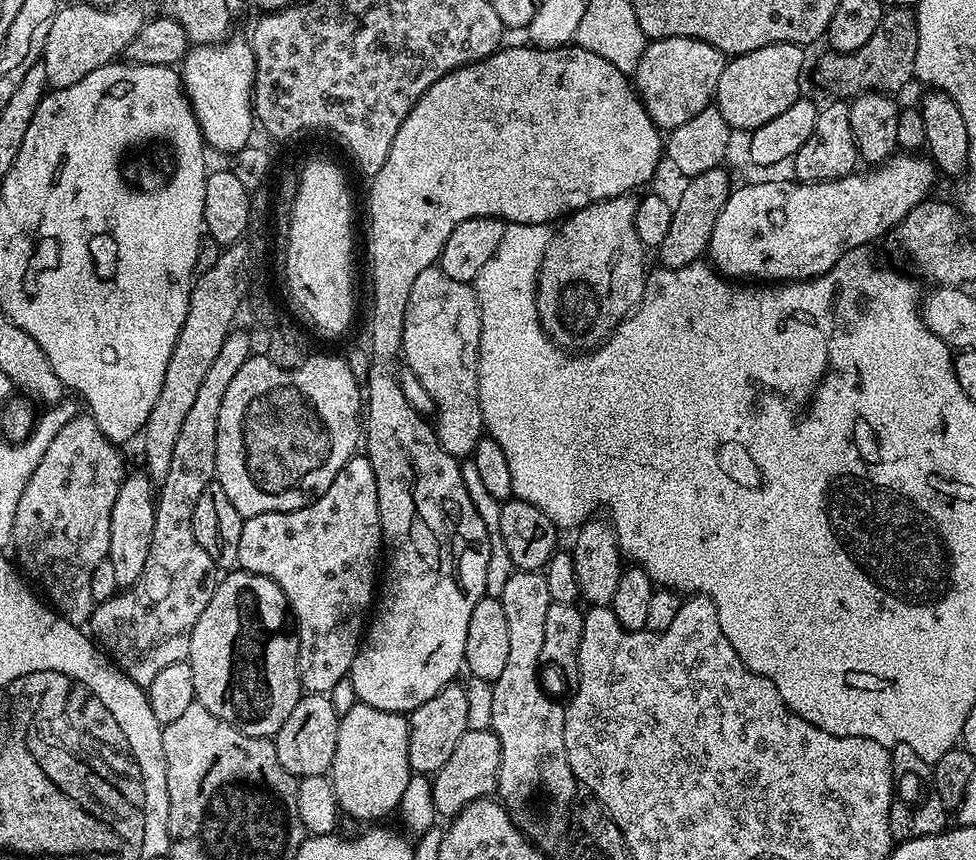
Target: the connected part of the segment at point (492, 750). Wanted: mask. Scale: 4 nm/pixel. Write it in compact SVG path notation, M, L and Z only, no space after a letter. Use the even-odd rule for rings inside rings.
M469 728L464 732L462 738L458 738L458 746L454 746L446 766L442 766L431 777L437 817L451 818L459 814L470 802L491 797L496 792L496 779L501 762L502 746L491 728Z

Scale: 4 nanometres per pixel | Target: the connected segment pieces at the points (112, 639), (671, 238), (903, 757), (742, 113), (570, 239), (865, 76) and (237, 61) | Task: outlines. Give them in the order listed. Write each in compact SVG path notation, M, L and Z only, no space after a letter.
M229 332L226 342L218 350L218 358L214 358L214 366L202 378L202 387L198 389L196 399L178 433L178 442L174 446L174 459L170 461L170 474L166 474L164 483L159 485L156 513L154 514L154 538L150 538L150 555L146 557L146 570L142 570L142 578L133 588L117 591L116 595L106 601L97 603L92 609L87 627L97 645L106 653L109 660L133 680L138 687L145 690L154 682L154 678L166 666L174 666L174 662L185 662L190 650L190 633L194 622L202 618L202 610L206 610L206 602L214 594L218 583L216 563L198 546L198 538L194 538L194 506L206 490L208 484L216 479L216 431L218 430L218 410L222 410L222 398L226 398L226 390L234 379L234 374L242 370L242 366L254 354L252 340L244 332Z
M723 167L715 168L714 170L706 170L706 174L698 174L691 177L687 181L688 184L680 192L680 197L675 197L674 207L672 209L672 221L670 222L670 230L666 234L658 249L660 255L659 263L665 268L681 268L682 266L690 266L697 263L701 259L700 255L705 255L708 252L708 243L712 237L714 230L714 222L718 222L718 214L722 214L722 206L726 206L728 201L728 193L732 191L733 181L728 181L728 176L724 173Z
M897 744L892 754L892 805L888 821L893 841L913 840L923 836L936 836L949 827L949 809L938 798L938 786L933 765L928 764L914 750L905 744Z
M771 44L733 56L718 78L714 107L733 130L751 130L778 118L795 100L801 99L800 75L804 72L805 49L798 44Z
M632 194L600 200L571 213L559 225L561 228L551 233L542 258L540 276L536 279L536 305L544 333L559 348L583 354L600 347L616 331L616 327L632 315L644 296L646 249L638 238L638 230L634 230L636 202L637 197Z
M889 7L884 13L874 38L853 52L832 52L820 60L820 80L836 98L855 98L864 92L896 94L899 88L913 83L918 54L916 13L909 8Z
M229 38L220 44L198 44L189 47L178 71L181 80L184 81L184 93L188 95L192 112L200 124L205 145L209 149L217 148L218 151L228 152L228 154L235 154L248 146L253 139L251 138L252 124L254 128L252 87L256 81L256 63L251 43L247 39Z

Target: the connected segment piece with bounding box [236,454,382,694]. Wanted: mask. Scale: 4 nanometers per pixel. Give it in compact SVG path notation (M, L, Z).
M357 454L351 456L338 470L334 482L330 482L328 489L307 504L304 508L299 508L293 512L267 512L257 516L249 516L242 526L242 539L238 542L237 565L243 571L253 572L259 576L270 578L282 590L282 594L288 600L291 615L294 617L294 628L298 633L298 651L300 654L300 682L303 691L308 694L327 694L334 686L338 686L340 680L345 679L352 671L352 663L356 657L357 650L362 643L362 633L366 628L366 617L374 604L374 593L378 588L378 572L376 576L376 559L382 556L382 537L380 535L380 511L378 510L378 482L374 478L374 466L368 461L367 455Z

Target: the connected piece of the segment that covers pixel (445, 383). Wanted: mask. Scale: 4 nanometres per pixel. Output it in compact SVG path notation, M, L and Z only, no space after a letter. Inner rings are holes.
M439 266L422 270L422 274L414 278L414 286L408 295L408 305L402 326L402 360L406 367L414 370L414 374L418 376L418 382L426 386L426 394L434 398L436 437L442 450L446 450L446 454L457 458L471 457L476 451L476 443L486 432L478 398L478 370L476 369L481 330L480 307L476 289L472 284L454 282L454 278L449 278Z

